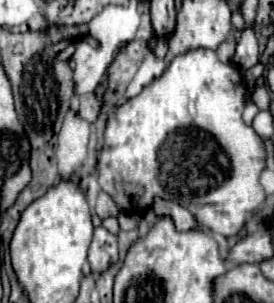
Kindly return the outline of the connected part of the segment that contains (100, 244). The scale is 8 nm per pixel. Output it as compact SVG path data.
M98 226L92 236L92 244L88 250L88 262L92 272L104 272L110 264L118 260L118 244L116 236L110 234L104 226Z

